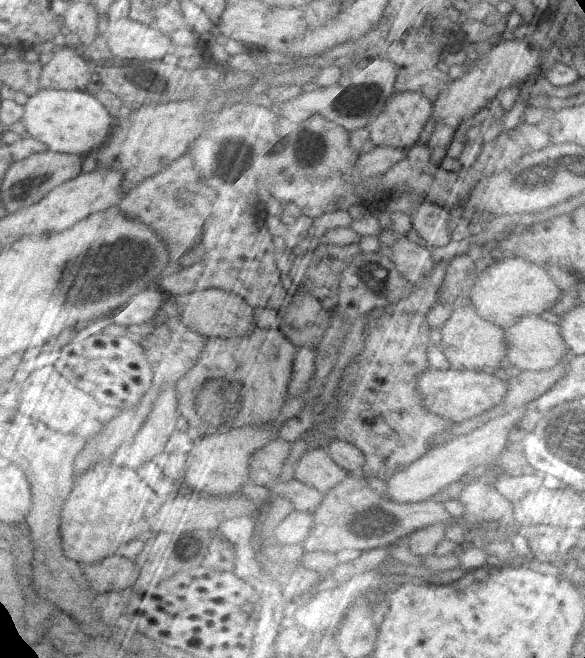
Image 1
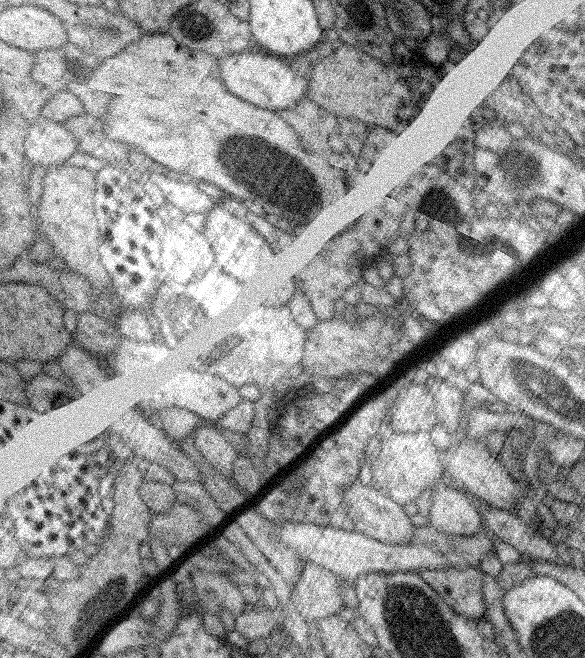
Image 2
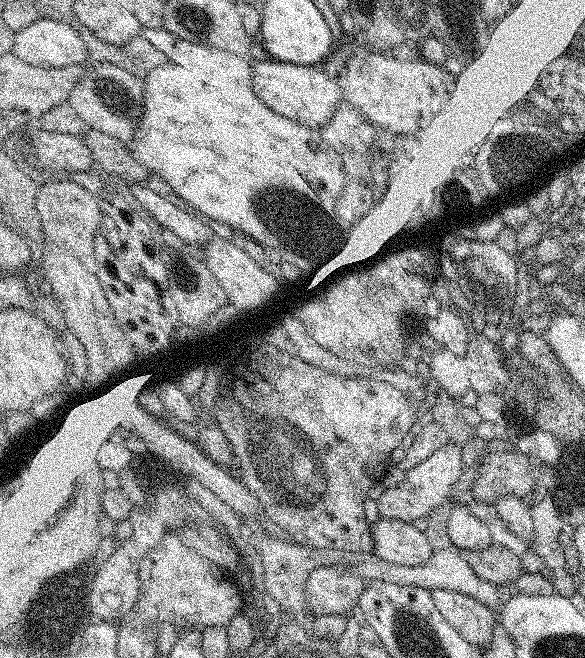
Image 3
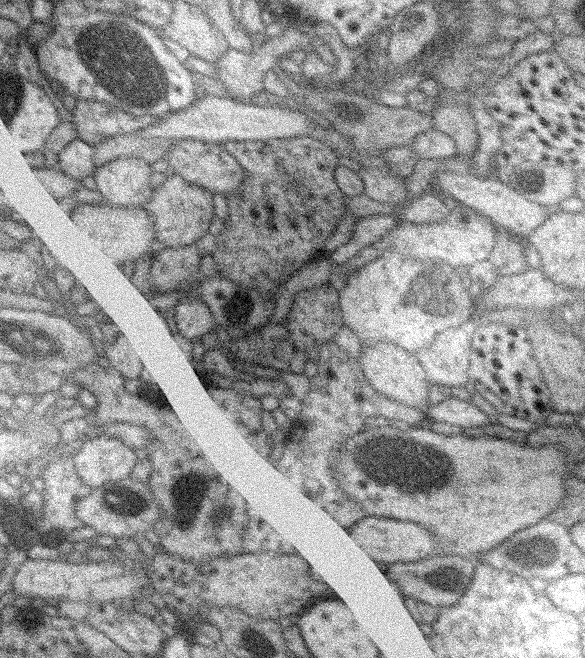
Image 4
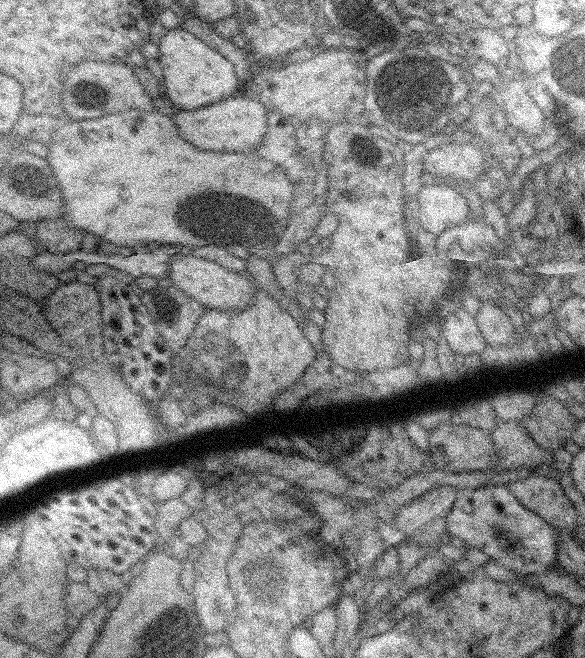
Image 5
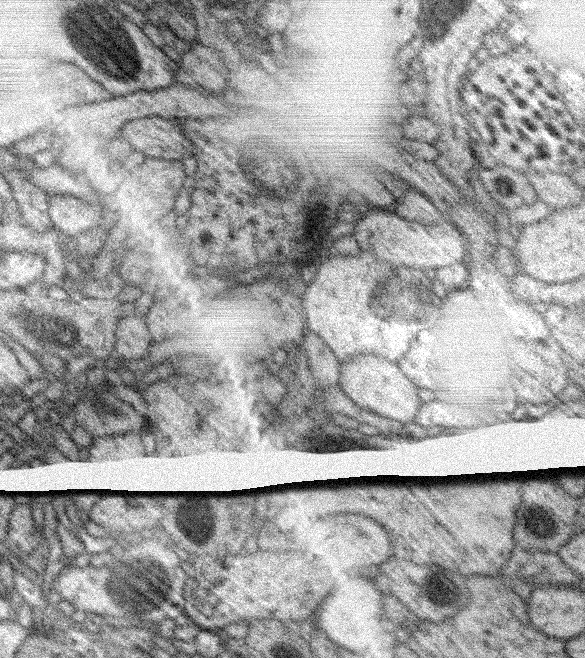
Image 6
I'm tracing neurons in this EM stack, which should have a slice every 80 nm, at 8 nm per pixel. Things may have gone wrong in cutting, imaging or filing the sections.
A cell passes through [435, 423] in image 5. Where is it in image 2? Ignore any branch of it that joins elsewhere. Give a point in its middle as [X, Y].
[407, 462]

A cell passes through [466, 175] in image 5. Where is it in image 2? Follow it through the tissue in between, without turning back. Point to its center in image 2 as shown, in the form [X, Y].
[514, 243]

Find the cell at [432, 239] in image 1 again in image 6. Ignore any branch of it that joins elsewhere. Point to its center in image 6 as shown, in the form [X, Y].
[132, 340]

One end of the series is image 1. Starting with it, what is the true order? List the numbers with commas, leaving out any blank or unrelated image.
1, 4, 2, 6, 3, 5

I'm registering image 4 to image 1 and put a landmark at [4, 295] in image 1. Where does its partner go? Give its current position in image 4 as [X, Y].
[513, 500]

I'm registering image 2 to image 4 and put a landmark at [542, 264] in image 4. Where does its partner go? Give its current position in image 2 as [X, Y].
[65, 315]

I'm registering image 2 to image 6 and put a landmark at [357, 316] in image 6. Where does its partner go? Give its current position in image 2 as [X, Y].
[258, 331]

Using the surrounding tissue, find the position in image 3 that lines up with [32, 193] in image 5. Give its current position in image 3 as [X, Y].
[121, 113]

